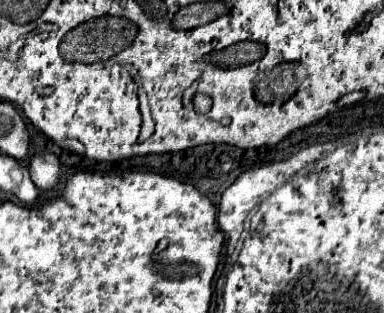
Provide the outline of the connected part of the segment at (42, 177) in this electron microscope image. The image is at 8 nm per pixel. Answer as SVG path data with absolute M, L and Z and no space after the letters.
M44 152L30 158L30 176L40 190L52 190L60 182L60 162L54 154Z

